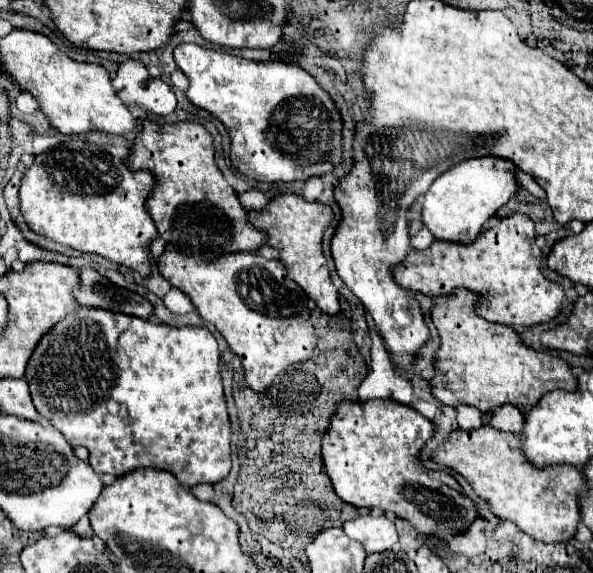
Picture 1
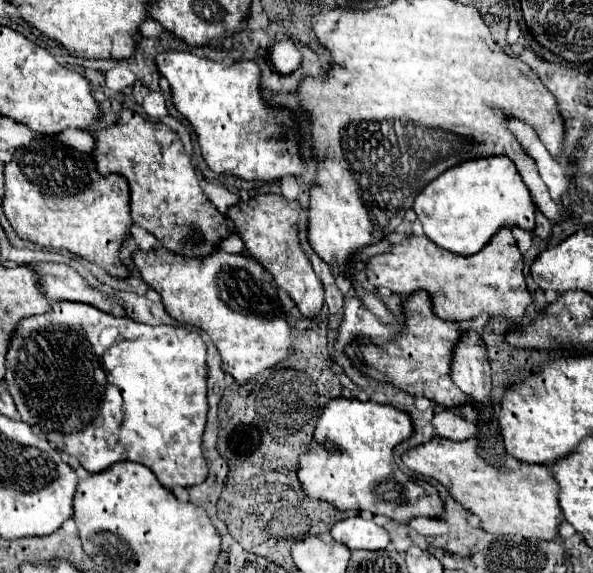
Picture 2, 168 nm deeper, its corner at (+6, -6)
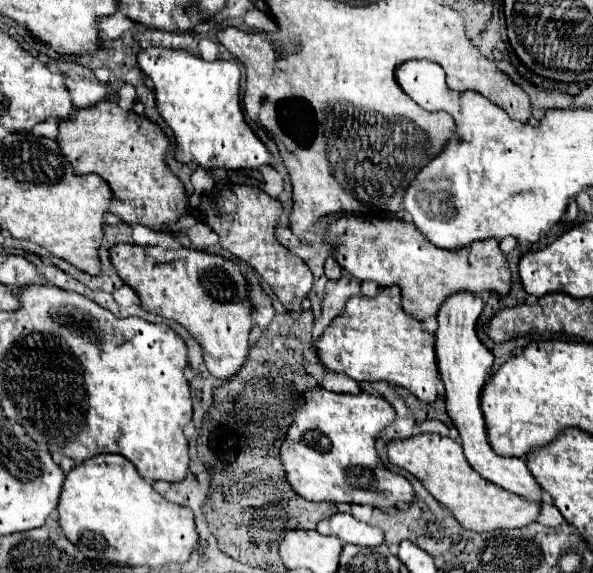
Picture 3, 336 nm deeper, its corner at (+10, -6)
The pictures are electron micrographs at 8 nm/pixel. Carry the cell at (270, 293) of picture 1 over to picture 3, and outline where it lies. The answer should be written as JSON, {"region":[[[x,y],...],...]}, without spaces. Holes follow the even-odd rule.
{"region":[[[134,244],[112,246],[110,258],[120,278],[138,292],[142,300],[142,308],[146,312],[152,312],[182,324],[200,342],[204,350],[204,362],[208,366],[208,372],[214,378],[222,378],[222,380],[230,378],[246,364],[250,328],[254,324],[250,320],[250,298],[248,298],[250,290],[248,290],[246,276],[240,270],[240,262],[228,260],[220,254],[208,254],[208,252],[190,250],[190,248],[162,250],[162,248],[150,248],[150,246],[134,246]]]}

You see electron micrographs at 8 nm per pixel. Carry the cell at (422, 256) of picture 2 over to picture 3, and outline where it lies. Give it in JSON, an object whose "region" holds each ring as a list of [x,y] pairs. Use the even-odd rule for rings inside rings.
{"region":[[[344,216],[332,224],[334,238],[332,256],[338,264],[358,280],[372,280],[378,286],[398,284],[402,288],[404,310],[418,318],[436,318],[438,308],[456,292],[482,294],[508,294],[512,284],[512,272],[506,256],[500,250],[496,238],[486,238],[470,244],[462,250],[442,250],[430,244],[420,230],[393,216],[367,218]]]}

